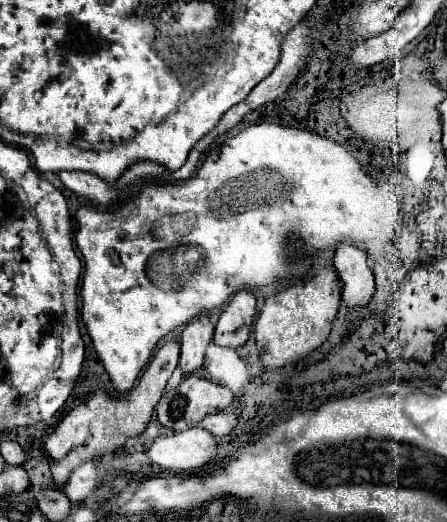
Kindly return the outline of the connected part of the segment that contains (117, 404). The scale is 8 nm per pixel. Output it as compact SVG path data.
M168 341L168 343L164 343L156 351L156 355L152 357L152 361L144 369L142 377L138 379L136 389L130 389L120 399L118 397L110 397L104 391L96 391L96 393L90 395L90 397L96 397L94 405L92 405L92 399L86 403L86 405L90 405L88 407L90 409L90 445L76 445L74 453L70 453L66 459L54 461L50 465L52 475L54 475L54 483L58 487L64 487L64 483L70 477L70 473L78 465L82 465L82 463L86 463L86 461L90 461L94 457L104 457L106 453L112 453L112 451L124 447L130 437L136 437L136 435L140 435L146 429L146 425L148 425L148 421L150 421L150 417L154 413L154 407L156 407L156 403L160 401L160 397L164 393L164 385L166 385L166 381L170 379L172 371L178 365L178 355L180 355L178 341Z

